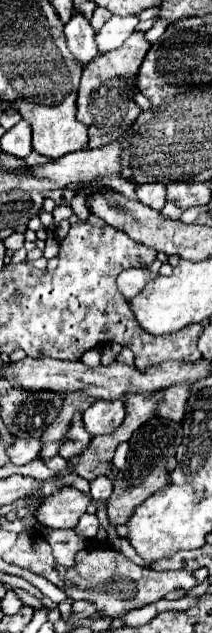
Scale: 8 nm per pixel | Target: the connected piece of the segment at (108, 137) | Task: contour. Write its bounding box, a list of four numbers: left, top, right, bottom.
[76,30,150,148]

